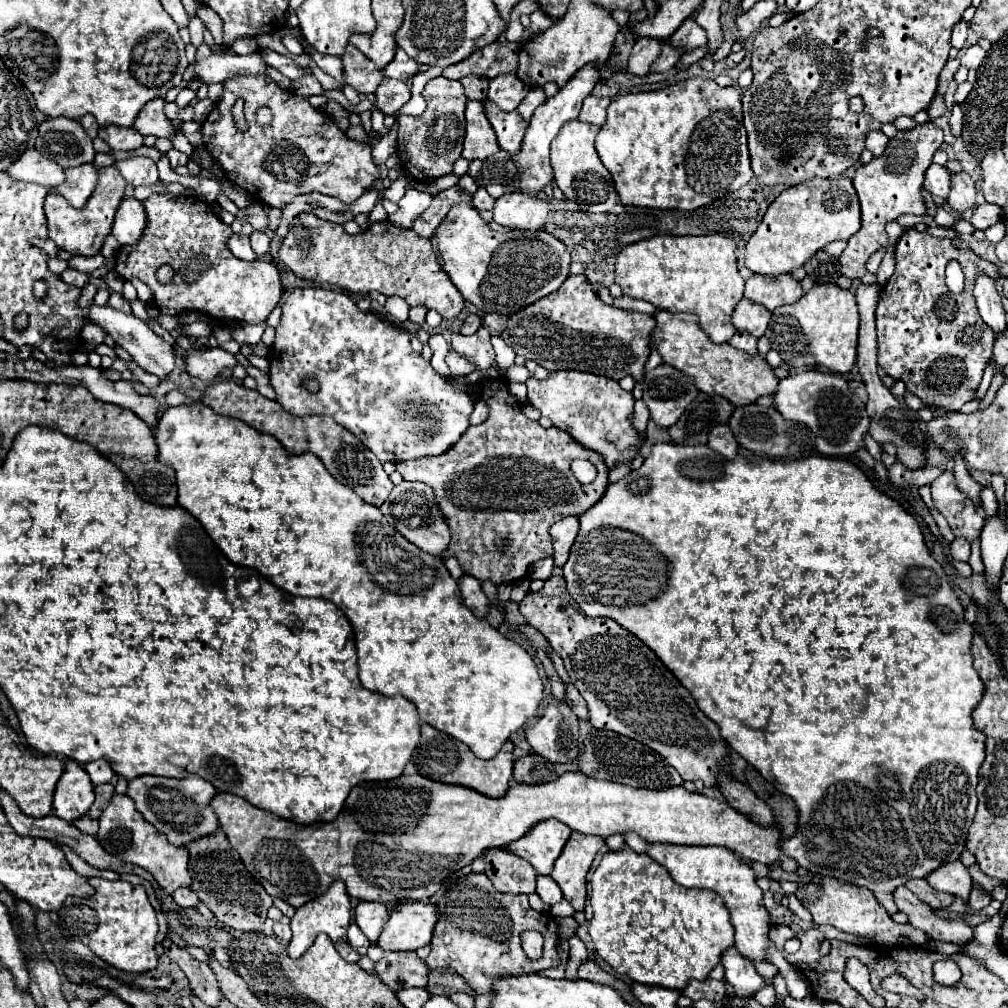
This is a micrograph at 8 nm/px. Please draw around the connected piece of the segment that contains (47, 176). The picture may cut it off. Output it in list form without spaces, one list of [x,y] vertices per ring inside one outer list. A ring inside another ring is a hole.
[[[28,149],[18,161],[10,165],[6,173],[16,181],[38,183],[46,189],[52,189],[64,181],[64,171],[54,165],[54,161],[42,157],[36,149]]]

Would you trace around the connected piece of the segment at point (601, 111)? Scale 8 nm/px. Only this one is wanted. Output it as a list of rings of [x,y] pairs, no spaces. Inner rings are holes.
[[[590,95],[590,97],[584,99],[584,105],[582,105],[582,111],[580,111],[578,119],[600,127],[606,121],[608,105],[610,105],[610,99],[600,99],[600,97],[592,97]]]

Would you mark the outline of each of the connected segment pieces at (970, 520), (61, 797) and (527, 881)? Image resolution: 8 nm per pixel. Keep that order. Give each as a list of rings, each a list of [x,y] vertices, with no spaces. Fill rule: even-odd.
[[[946,469],[936,481],[930,483],[932,501],[938,513],[942,513],[956,537],[966,537],[968,541],[980,535],[984,527],[984,509],[974,505],[964,493],[958,491],[954,475]]]
[[[66,761],[66,769],[56,783],[52,813],[68,823],[76,823],[84,817],[94,803],[94,785],[76,761]]]
[[[488,849],[484,853],[486,877],[502,893],[524,893],[530,895],[536,891],[536,871],[534,867],[516,857],[506,849]]]

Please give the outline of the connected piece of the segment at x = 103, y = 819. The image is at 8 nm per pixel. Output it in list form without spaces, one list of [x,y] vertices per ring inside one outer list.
[[[114,795],[114,801],[110,801],[110,805],[100,815],[100,829],[96,833],[96,841],[120,861],[144,867],[166,893],[172,893],[178,887],[188,887],[192,881],[188,873],[188,851],[170,845],[166,837],[162,837],[158,829],[154,829],[154,825],[150,825],[136,811],[134,801],[126,795]]]

